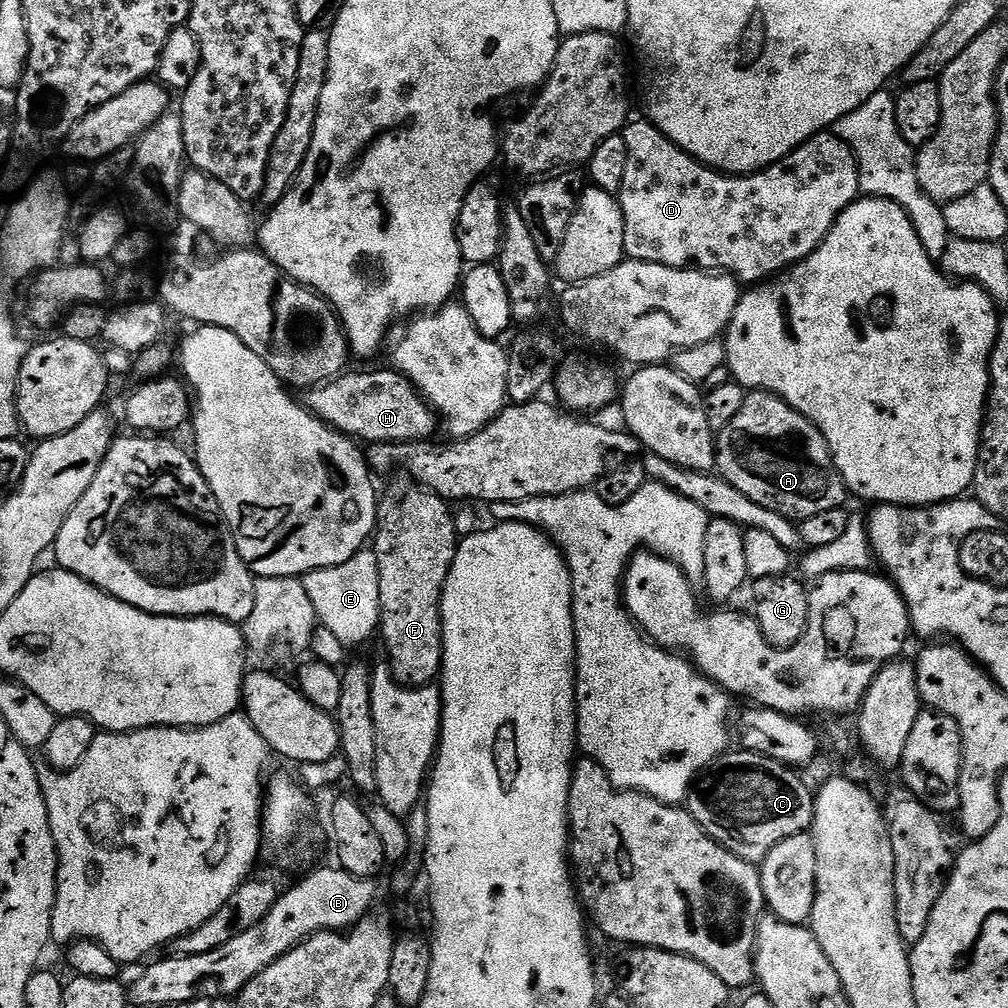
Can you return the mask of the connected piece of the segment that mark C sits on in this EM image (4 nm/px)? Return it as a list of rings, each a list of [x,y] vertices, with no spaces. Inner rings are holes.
[[[729,750],[714,768],[689,791],[686,807],[711,840],[738,858],[759,865],[778,842],[811,829],[813,789],[808,789],[788,765],[757,752]]]

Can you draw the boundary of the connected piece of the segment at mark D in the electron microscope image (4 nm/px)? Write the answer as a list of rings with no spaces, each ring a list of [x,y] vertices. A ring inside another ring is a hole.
[[[647,118],[633,119],[624,125],[623,138],[626,142],[626,175],[622,181],[622,190],[618,193],[622,218],[624,219],[624,254],[629,260],[641,260],[651,264],[661,264],[671,268],[691,268],[713,274],[731,274],[744,286],[756,286],[769,278],[789,269],[792,265],[804,260],[814,249],[818,247],[830,234],[834,222],[861,195],[860,175],[858,174],[858,162],[846,142],[838,138],[831,131],[825,130],[820,135],[810,138],[802,146],[798,146],[786,158],[778,163],[771,164],[762,172],[750,172],[746,176],[734,176],[717,172],[714,168],[706,167],[701,160],[695,160],[686,150],[682,150],[662,130],[658,130]]]

